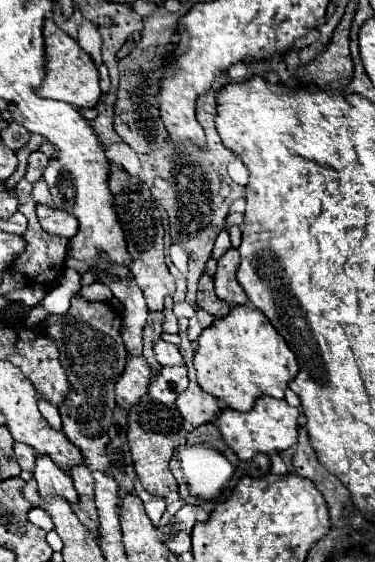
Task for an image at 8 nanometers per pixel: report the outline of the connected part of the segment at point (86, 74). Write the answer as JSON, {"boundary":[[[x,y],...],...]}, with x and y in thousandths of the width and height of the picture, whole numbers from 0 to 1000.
{"boundary":[[[139,34],[117,37],[117,80],[123,80],[123,141],[96,162],[117,176],[149,176],[197,190],[256,190],[272,173],[267,130],[245,101],[213,84],[213,77],[171,59]]]}

